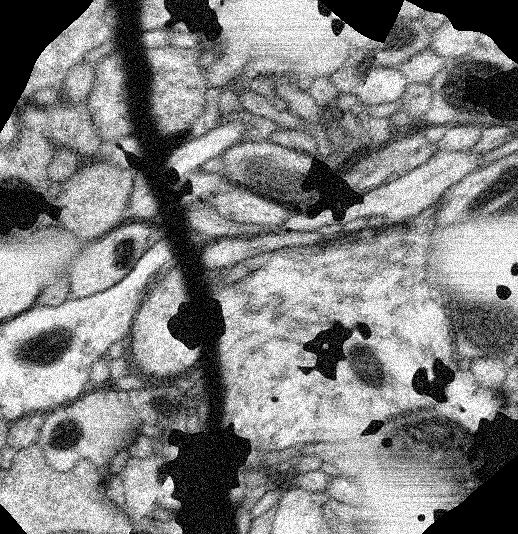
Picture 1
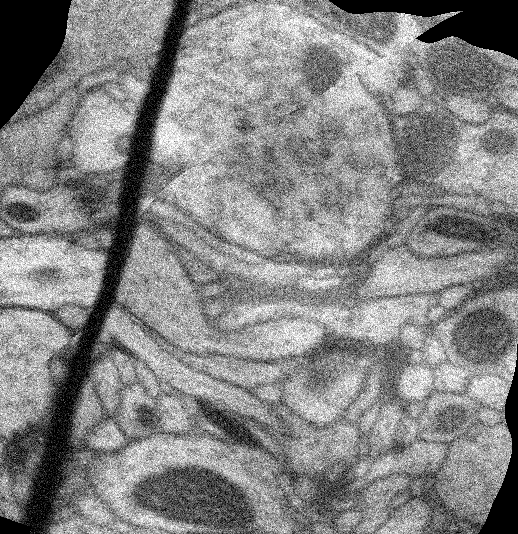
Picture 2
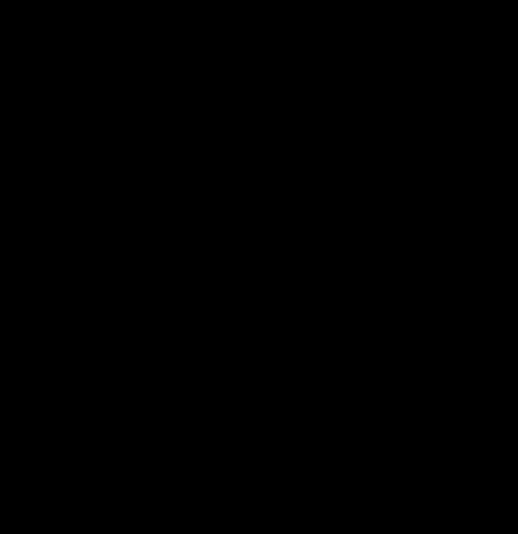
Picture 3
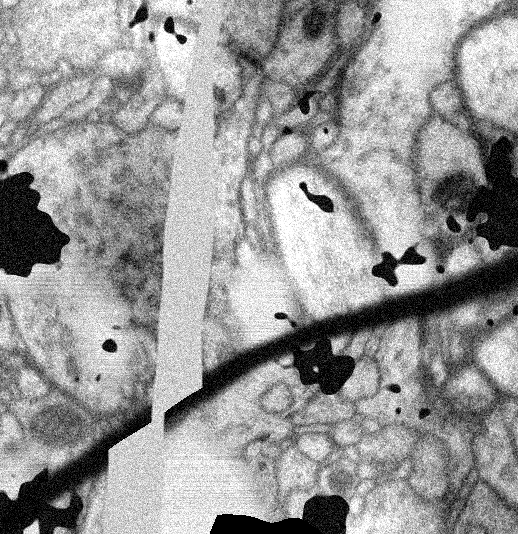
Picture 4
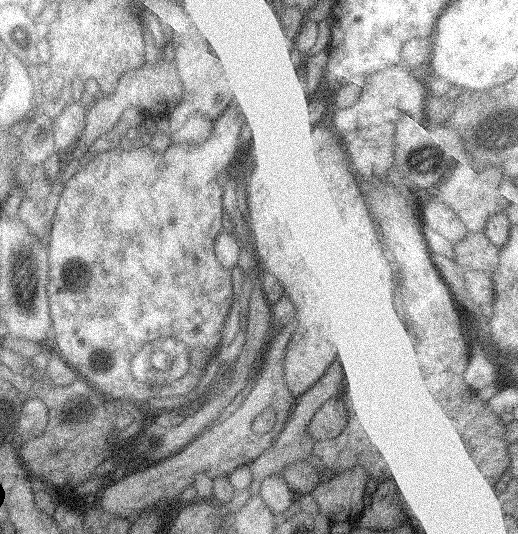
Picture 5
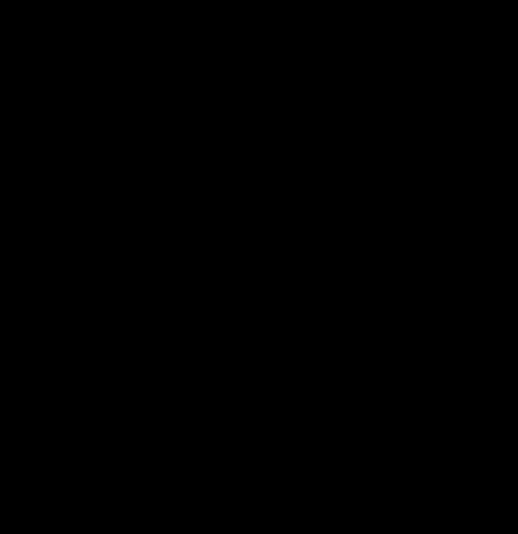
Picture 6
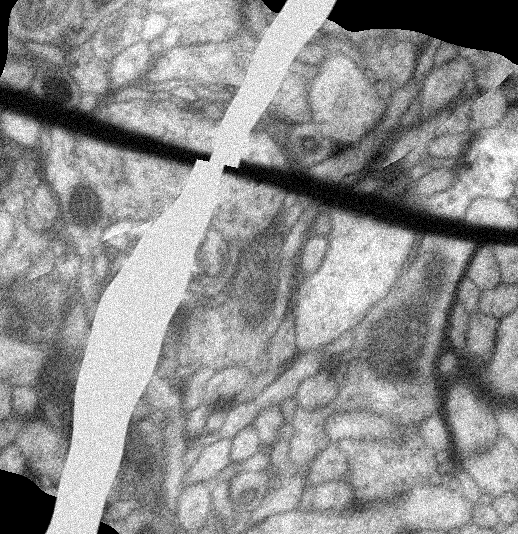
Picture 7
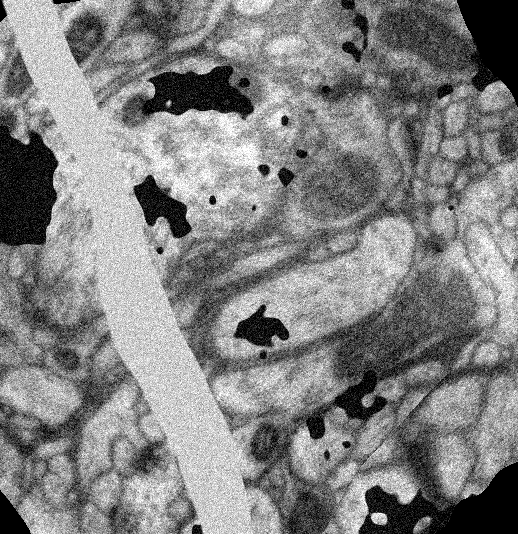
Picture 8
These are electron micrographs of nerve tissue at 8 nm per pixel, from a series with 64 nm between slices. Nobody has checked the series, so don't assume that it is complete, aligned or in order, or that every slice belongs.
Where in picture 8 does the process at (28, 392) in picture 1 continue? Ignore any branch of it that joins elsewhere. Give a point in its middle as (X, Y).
(145, 527)

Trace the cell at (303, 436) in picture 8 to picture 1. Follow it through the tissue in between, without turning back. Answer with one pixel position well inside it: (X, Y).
(93, 200)

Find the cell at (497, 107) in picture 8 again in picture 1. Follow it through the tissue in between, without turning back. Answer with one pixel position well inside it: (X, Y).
(454, 36)

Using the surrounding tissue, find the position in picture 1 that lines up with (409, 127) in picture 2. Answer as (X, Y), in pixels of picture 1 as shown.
(472, 344)

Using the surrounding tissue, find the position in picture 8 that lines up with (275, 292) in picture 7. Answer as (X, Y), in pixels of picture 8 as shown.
(353, 202)

